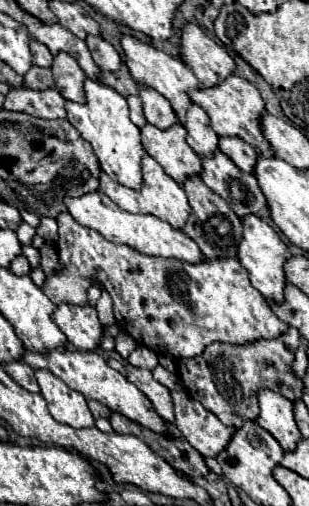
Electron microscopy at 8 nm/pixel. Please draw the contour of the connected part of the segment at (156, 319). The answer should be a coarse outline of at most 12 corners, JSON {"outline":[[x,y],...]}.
{"outline":[[57,216],[41,290],[179,358],[287,330],[237,258],[145,256]]}

